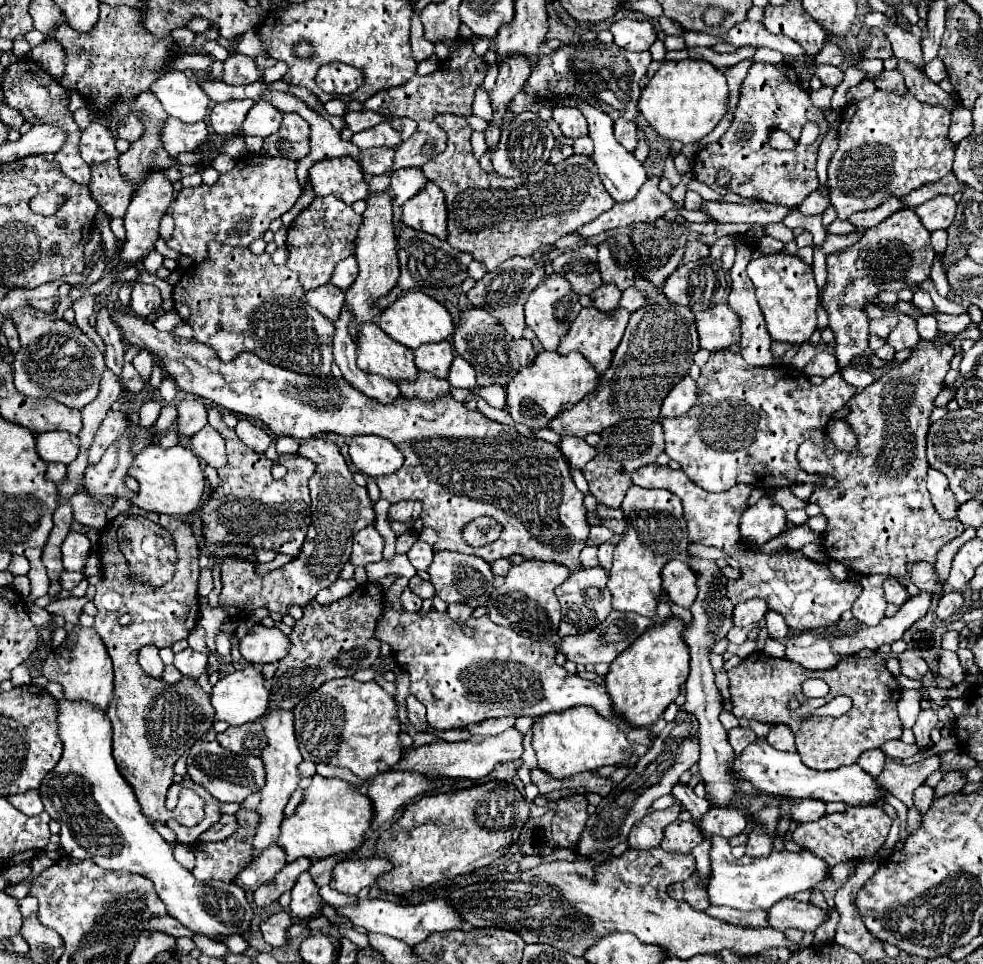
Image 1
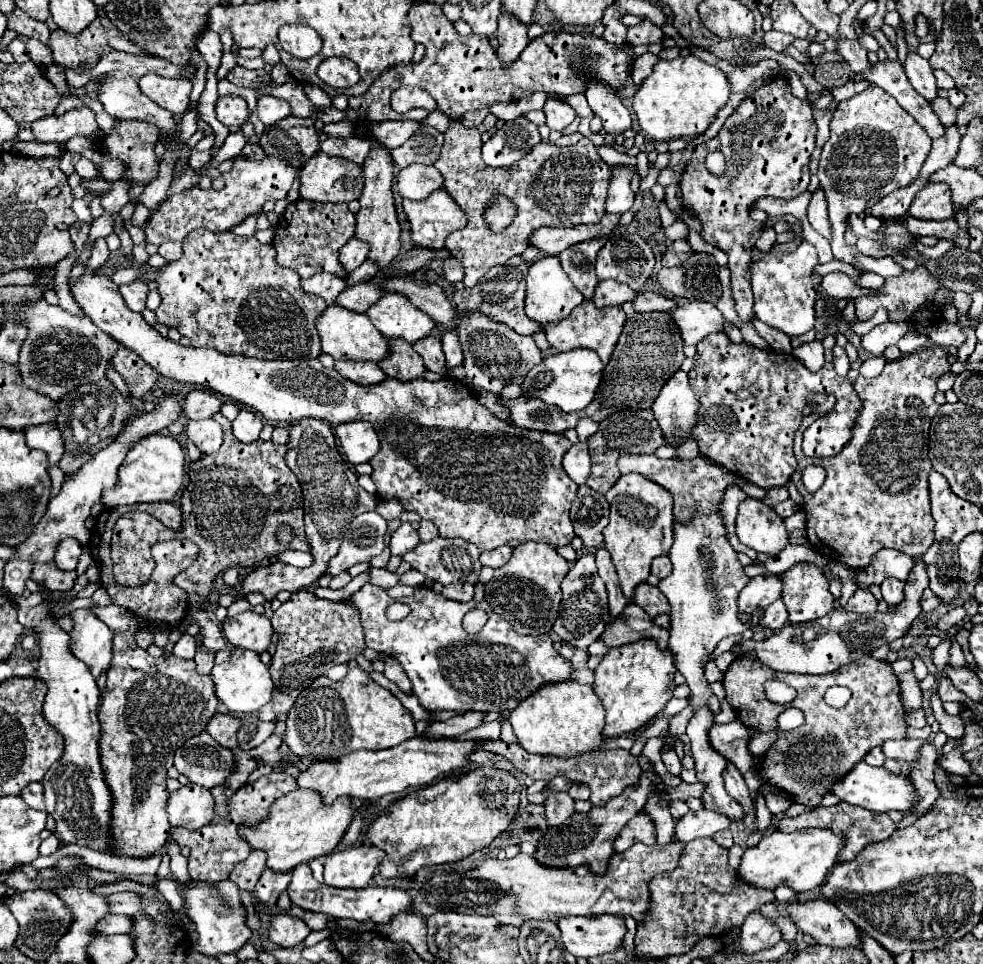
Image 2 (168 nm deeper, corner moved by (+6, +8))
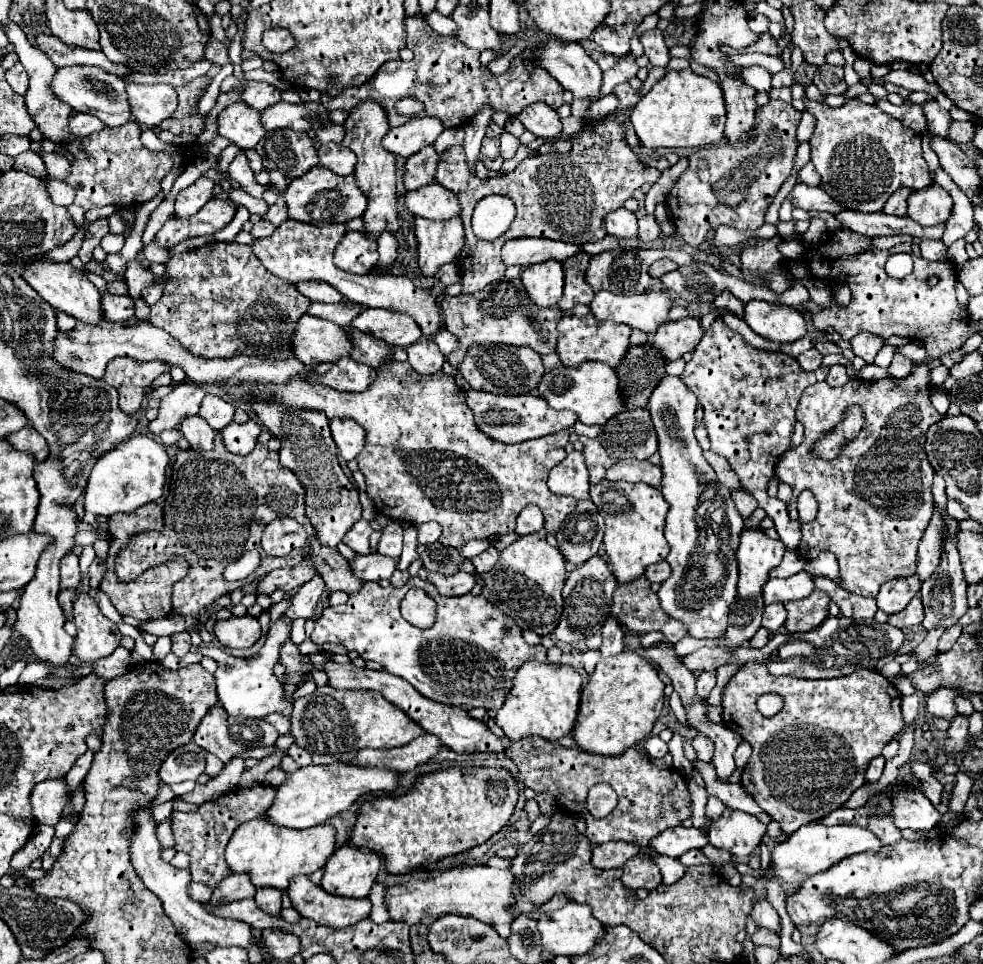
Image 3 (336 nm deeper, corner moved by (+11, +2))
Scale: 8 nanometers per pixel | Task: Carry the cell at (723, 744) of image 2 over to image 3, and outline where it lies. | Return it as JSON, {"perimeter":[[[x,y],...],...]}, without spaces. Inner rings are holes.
{"perimeter":[[[698,734],[694,740],[692,740],[692,746],[698,754],[698,760],[702,762],[710,762],[712,756],[714,756],[714,742],[710,742],[710,738],[706,738],[704,734]]]}

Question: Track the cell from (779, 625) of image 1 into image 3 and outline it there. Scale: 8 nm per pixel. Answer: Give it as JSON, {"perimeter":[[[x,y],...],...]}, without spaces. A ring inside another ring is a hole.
{"perimeter":[[[770,604],[764,610],[764,618],[762,618],[762,626],[768,632],[778,632],[778,628],[786,622],[786,608],[784,604]]]}

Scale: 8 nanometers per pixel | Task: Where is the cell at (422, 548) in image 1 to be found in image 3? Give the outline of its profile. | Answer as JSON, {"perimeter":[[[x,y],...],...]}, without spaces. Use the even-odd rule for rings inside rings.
{"perimeter":[[[390,522],[382,530],[382,538],[378,542],[378,552],[386,554],[386,556],[400,558],[400,552],[402,552],[402,526],[400,524]]]}

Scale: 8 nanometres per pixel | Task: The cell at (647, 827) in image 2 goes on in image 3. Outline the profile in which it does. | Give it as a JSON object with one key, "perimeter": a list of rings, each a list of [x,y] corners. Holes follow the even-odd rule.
{"perimeter":[[[606,842],[598,844],[592,850],[592,864],[600,870],[608,868],[622,868],[628,858],[640,852],[640,846],[634,846],[634,842]]]}

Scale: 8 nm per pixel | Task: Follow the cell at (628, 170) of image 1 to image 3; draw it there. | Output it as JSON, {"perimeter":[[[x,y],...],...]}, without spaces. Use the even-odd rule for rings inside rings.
{"perimeter":[[[626,208],[612,210],[606,216],[604,226],[606,226],[608,234],[614,234],[614,236],[620,236],[620,238],[636,238],[636,234],[638,234],[636,214],[630,212],[630,210],[626,210]]]}

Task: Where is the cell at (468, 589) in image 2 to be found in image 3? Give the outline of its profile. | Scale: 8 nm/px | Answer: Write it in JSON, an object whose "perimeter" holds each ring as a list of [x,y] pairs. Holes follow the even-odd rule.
{"perimeter":[[[458,572],[454,576],[442,576],[442,574],[430,574],[432,584],[438,588],[440,594],[444,596],[462,596],[462,594],[470,594],[470,590],[474,588],[476,580],[474,576],[466,574],[466,572]]]}

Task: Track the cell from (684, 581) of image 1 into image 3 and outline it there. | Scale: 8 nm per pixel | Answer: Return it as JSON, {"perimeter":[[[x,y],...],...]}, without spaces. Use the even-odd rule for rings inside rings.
{"perimeter":[[[662,560],[658,564],[652,564],[652,566],[648,566],[648,570],[646,570],[644,576],[650,582],[664,582],[670,576],[670,564],[666,560]]]}

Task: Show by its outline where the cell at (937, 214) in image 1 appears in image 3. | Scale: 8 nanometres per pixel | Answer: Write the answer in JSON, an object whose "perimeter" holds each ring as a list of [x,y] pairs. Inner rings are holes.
{"perimeter":[[[938,184],[918,190],[908,198],[908,216],[920,226],[944,224],[950,218],[950,212],[952,212],[952,198]]]}

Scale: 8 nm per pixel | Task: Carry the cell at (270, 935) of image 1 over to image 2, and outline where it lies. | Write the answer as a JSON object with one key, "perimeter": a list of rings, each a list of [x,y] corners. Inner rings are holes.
{"perimeter":[[[279,914],[271,920],[269,940],[281,948],[289,948],[289,946],[301,944],[309,936],[309,932],[311,932],[309,926],[301,918]]]}

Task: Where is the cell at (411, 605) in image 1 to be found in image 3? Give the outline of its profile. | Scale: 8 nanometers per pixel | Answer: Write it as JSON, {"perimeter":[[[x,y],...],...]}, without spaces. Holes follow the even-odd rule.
{"perimeter":[[[216,432],[216,442],[210,452],[178,452],[170,476],[170,492],[164,502],[164,528],[162,532],[140,532],[130,536],[130,542],[116,556],[116,574],[122,582],[132,582],[152,564],[166,562],[172,554],[182,554],[190,560],[190,574],[186,574],[172,590],[172,604],[180,616],[198,618],[202,610],[210,608],[220,596],[234,592],[250,580],[226,582],[222,572],[226,562],[238,560],[244,552],[256,550],[262,560],[250,580],[260,578],[276,568],[294,568],[302,562],[314,564],[314,568],[326,578],[328,590],[344,590],[348,594],[358,592],[366,582],[356,578],[350,570],[348,560],[330,548],[324,548],[316,540],[316,530],[304,516],[304,488],[300,480],[278,462],[278,452],[270,452],[264,444],[246,456],[236,456],[226,450],[222,434]],[[280,516],[298,520],[306,534],[310,552],[286,558],[270,558],[260,548],[262,530],[268,522]]]}

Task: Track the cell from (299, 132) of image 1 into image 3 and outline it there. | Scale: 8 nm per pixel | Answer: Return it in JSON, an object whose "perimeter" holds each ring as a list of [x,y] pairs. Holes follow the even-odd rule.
{"perimeter":[[[270,130],[266,138],[258,142],[256,152],[264,160],[264,168],[280,170],[288,180],[298,178],[312,166],[318,166],[318,154],[308,134],[294,130]]]}

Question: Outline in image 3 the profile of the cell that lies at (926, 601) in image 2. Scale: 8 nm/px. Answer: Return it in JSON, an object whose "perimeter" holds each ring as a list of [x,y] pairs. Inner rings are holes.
{"perimeter":[[[912,598],[906,606],[906,610],[894,614],[894,616],[888,616],[888,624],[896,626],[896,628],[908,628],[908,626],[916,626],[916,624],[922,624],[922,618],[924,618],[924,606],[922,606],[922,600],[920,598]]]}

